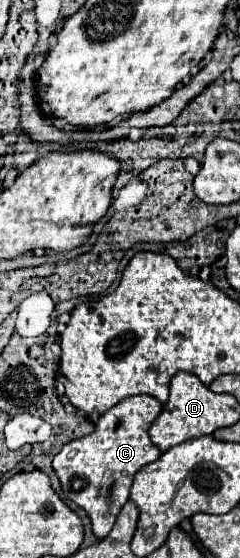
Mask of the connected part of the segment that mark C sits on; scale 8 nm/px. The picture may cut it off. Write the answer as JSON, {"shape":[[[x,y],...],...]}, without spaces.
{"shape":[[[147,394],[127,398],[99,418],[93,434],[65,444],[53,460],[53,468],[61,480],[65,496],[89,514],[93,534],[99,540],[103,540],[111,532],[117,514],[129,500],[133,476],[143,466],[155,462],[161,456],[161,450],[151,442],[147,434],[151,422],[159,416],[161,408],[163,406]]]}

